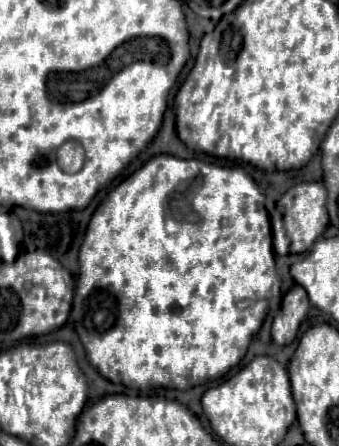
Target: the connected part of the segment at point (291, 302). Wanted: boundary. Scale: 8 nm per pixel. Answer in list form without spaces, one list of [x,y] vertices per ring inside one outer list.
[[[294,285],[282,301],[282,307],[278,315],[274,317],[274,325],[271,328],[271,336],[274,343],[288,345],[297,336],[300,323],[307,317],[310,309],[310,301],[306,291],[300,285]]]

